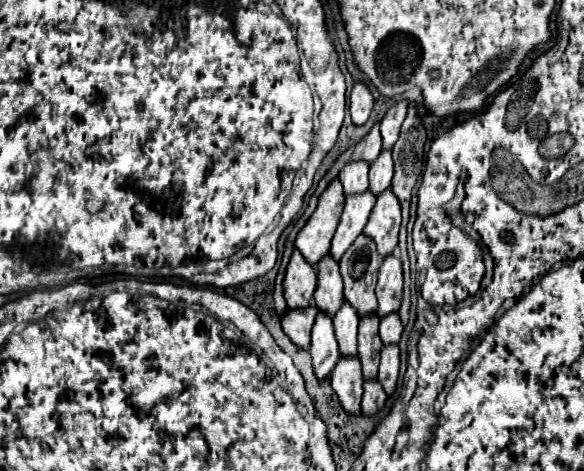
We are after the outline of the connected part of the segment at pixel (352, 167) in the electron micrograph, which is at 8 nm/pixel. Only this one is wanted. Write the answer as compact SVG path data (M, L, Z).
M348 161L340 171L340 181L344 185L344 193L360 193L368 189L368 165L364 161Z

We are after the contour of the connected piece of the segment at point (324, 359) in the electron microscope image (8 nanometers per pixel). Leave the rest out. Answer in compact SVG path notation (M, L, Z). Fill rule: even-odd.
M318 313L314 329L312 329L312 343L310 343L310 355L314 363L314 373L318 379L330 377L332 367L336 365L340 351L336 345L336 335L332 329L332 317L328 313Z

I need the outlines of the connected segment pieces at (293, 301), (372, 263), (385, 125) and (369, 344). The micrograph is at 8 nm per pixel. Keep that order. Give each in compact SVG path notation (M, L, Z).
M294 247L284 277L284 297L290 309L308 307L316 289L316 269L304 261L302 253Z
M356 237L350 249L340 259L340 273L344 279L344 297L358 315L376 311L376 277L382 259L376 253L376 243L370 237Z
M402 99L398 101L396 105L392 105L386 113L386 117L382 119L382 125L380 125L380 133L382 133L382 139L384 139L384 149L386 147L392 147L398 139L398 131L400 131L400 125L406 117L406 107L408 107L408 101Z
M374 313L372 317L360 317L358 327L358 357L362 363L364 379L378 375L378 361L380 361L380 335L378 335L378 323L380 317Z

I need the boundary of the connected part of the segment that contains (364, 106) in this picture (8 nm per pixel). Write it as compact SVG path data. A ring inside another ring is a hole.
M356 81L354 89L350 93L350 115L352 115L352 121L356 125L366 123L368 117L370 117L372 105L374 105L374 97L372 97L368 85L364 81Z

